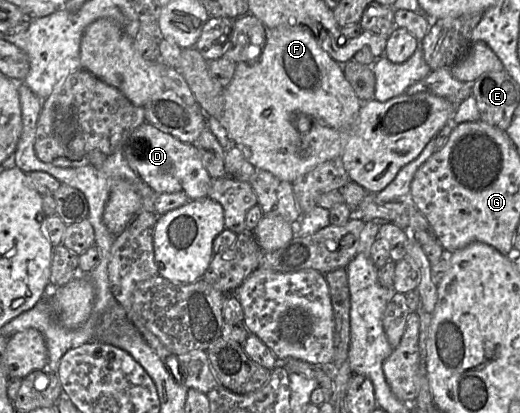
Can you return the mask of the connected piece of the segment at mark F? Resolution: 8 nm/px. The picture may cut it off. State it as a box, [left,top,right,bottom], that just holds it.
[223,26,362,183]

